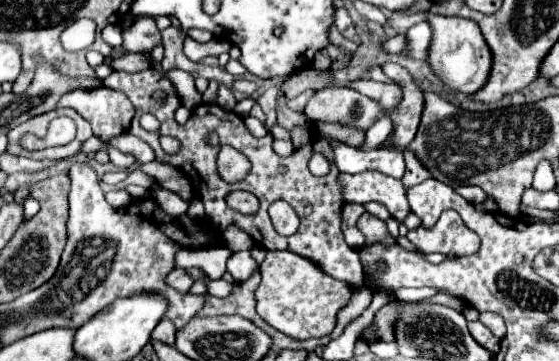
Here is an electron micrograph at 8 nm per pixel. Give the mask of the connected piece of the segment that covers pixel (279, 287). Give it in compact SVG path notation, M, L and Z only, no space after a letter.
M267 251L265 261L261 263L261 285L257 287L257 313L275 329L281 333L293 337L293 339L313 339L313 337L325 337L331 335L335 327L335 315L337 311L349 301L351 287L343 281L337 281L329 277L321 267L315 267L315 261L291 253L291 251Z

